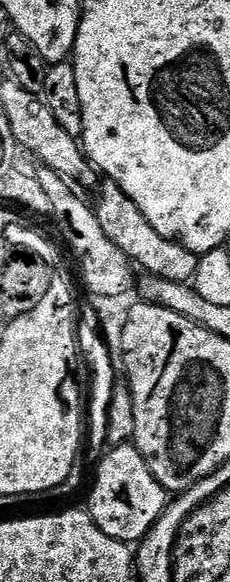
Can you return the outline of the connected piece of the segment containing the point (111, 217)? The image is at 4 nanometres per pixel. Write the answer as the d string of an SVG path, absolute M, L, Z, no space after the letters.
M107 181L104 184L103 188L102 186L98 188L99 204L95 203L93 208L105 231L105 237L121 249L136 268L143 267L139 269L146 274L156 275L165 281L190 284L197 273L200 256L161 237L161 233L157 233L157 229L153 229L153 225L145 221L139 206L116 183Z

